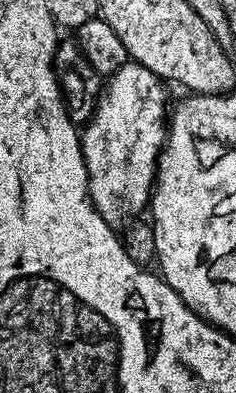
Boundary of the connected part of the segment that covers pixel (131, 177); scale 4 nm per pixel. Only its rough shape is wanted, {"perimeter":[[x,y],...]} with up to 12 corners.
{"perimeter":[[124,64],[80,133],[108,224],[150,207],[167,139],[161,77]]}

